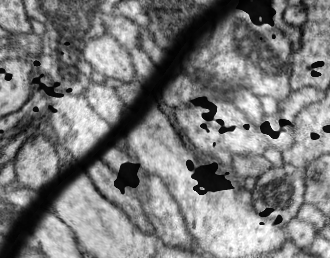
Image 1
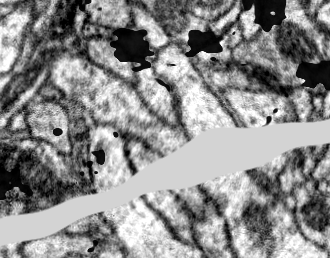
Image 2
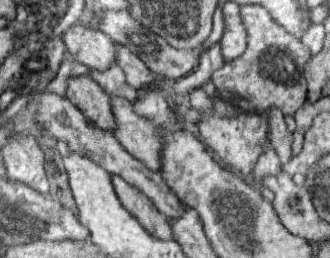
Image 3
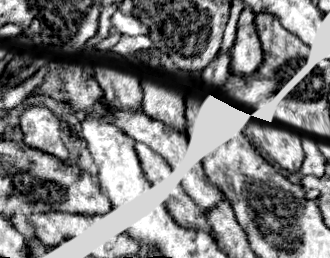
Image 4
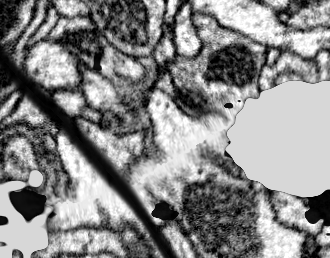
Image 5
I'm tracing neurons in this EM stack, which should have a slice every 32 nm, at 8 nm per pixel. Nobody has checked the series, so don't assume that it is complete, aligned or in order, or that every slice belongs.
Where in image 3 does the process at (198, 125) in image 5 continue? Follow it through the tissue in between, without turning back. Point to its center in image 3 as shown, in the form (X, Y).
(239, 141)

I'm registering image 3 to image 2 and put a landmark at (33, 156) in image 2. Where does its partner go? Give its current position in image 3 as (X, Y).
(7, 197)

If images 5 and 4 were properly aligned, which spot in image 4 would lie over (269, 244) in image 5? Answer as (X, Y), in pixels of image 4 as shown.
(319, 246)

